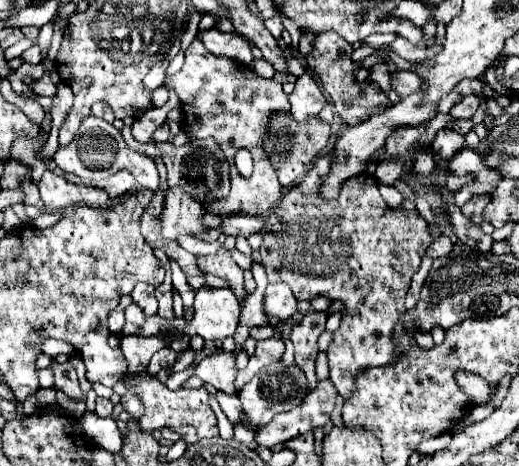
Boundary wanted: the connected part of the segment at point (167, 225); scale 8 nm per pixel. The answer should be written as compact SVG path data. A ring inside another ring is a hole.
M180 187L168 189L166 207L160 215L162 219L162 235L168 241L178 241L182 235L198 237L200 233L206 233L208 227L202 223L204 207L200 201L190 199Z

